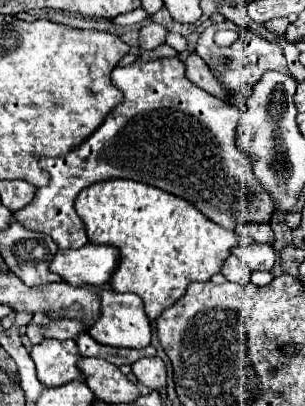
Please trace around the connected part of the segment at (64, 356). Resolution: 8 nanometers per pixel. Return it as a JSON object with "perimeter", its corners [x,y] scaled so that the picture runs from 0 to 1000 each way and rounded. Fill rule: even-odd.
{"perimeter":[[[141,837],[95,862],[115,901],[121,931],[148,951],[187,951],[233,936],[272,936],[272,916],[252,892],[266,887],[246,837]]]}

